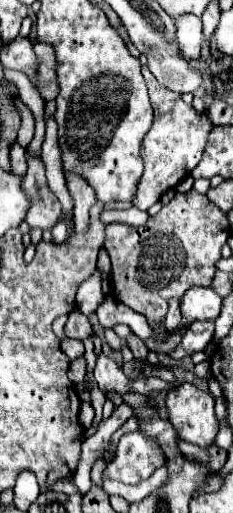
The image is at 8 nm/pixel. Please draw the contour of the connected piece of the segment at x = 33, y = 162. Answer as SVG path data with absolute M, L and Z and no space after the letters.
M26 155L28 173L22 179L22 191L30 197L30 209L26 211L24 223L38 229L52 229L60 219L60 201L46 185L44 163L36 157Z

